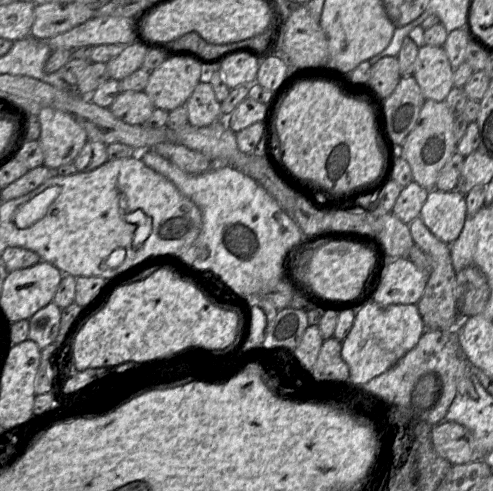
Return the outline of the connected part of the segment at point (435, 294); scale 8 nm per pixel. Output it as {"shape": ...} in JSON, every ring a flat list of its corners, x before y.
{"shape":[[420,216,415,217,408,226,413,243,429,257,432,265,431,271,427,275,423,295,416,303,418,311,427,329,452,331,458,326,458,313,455,301,456,272,452,266,449,245,436,238,426,227]]}

